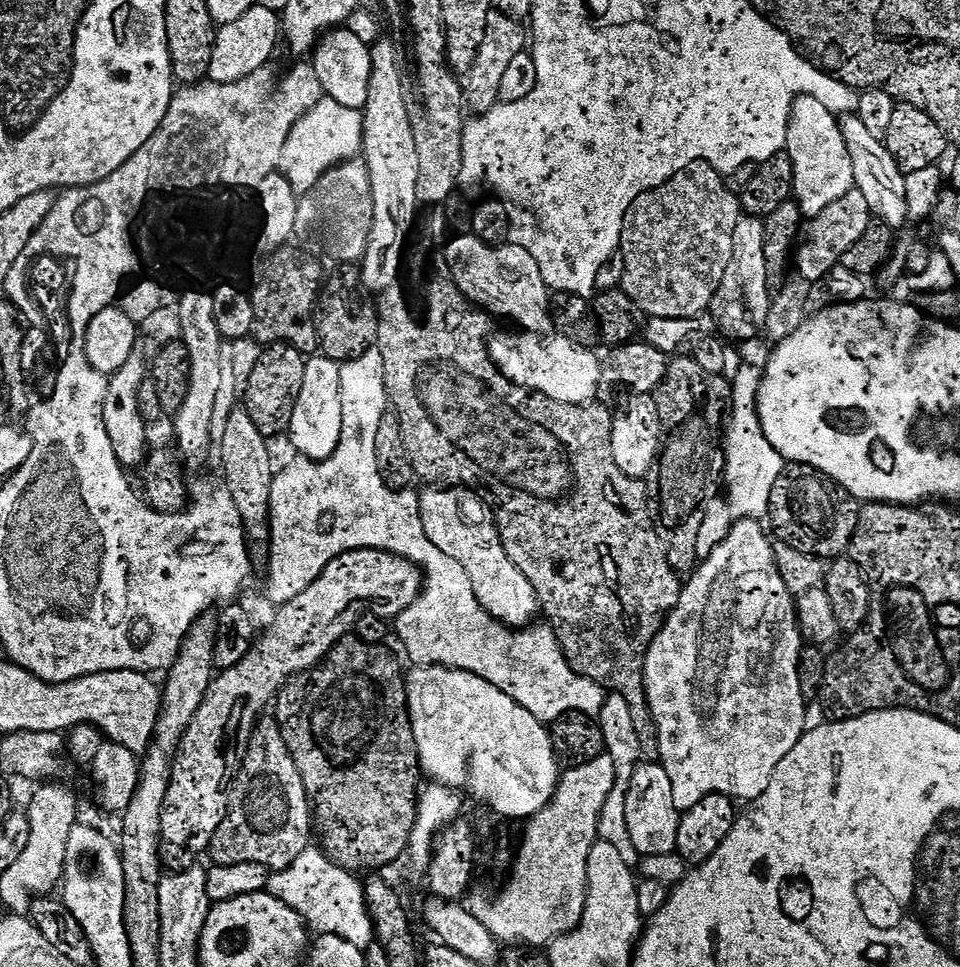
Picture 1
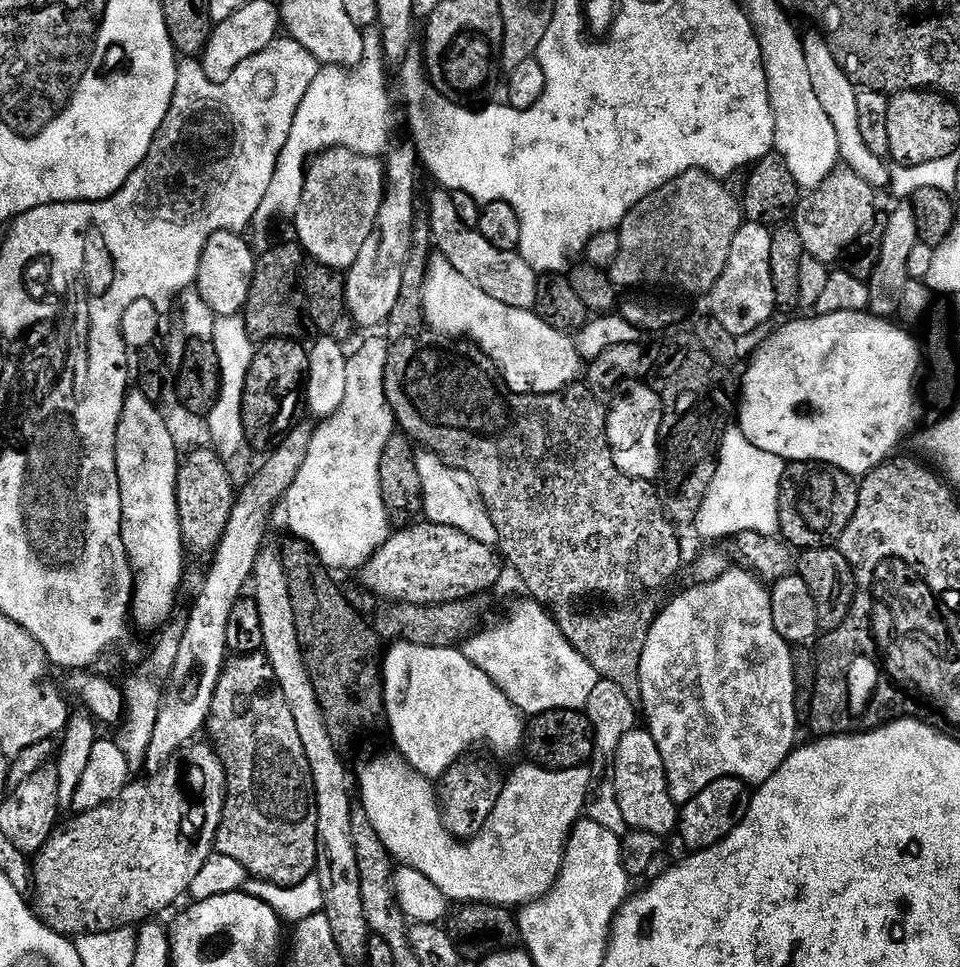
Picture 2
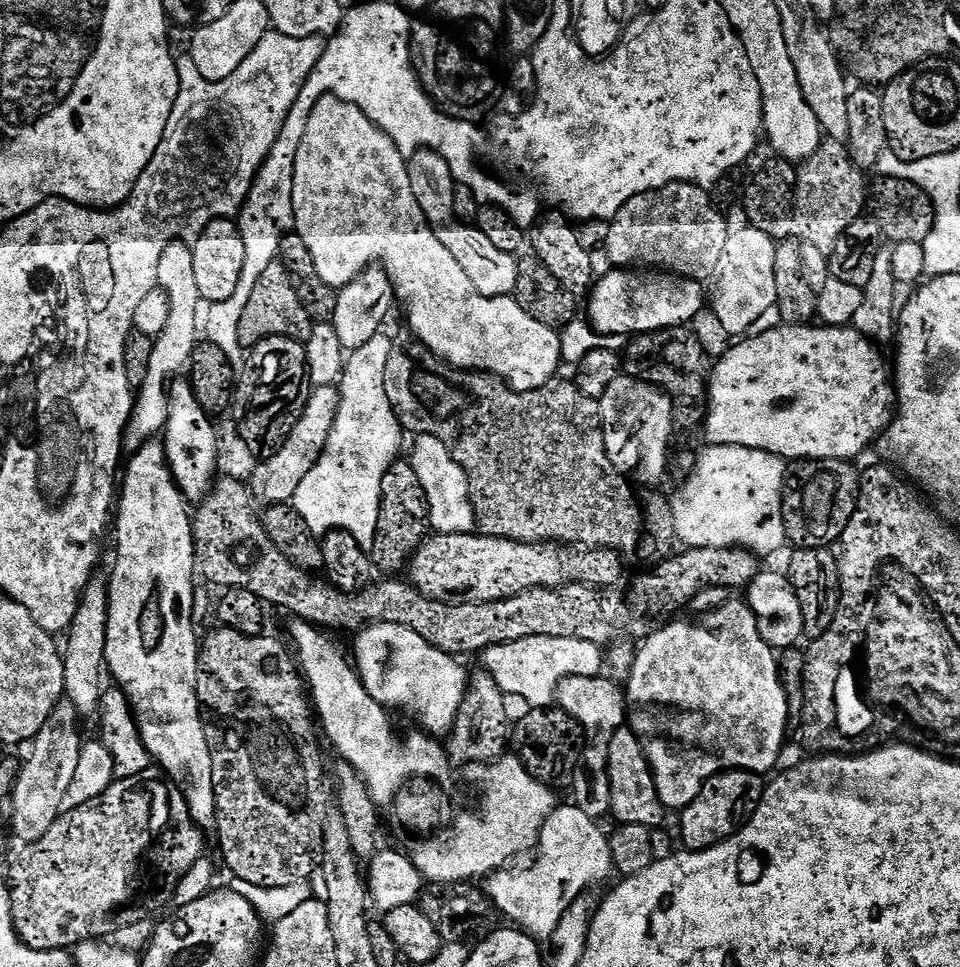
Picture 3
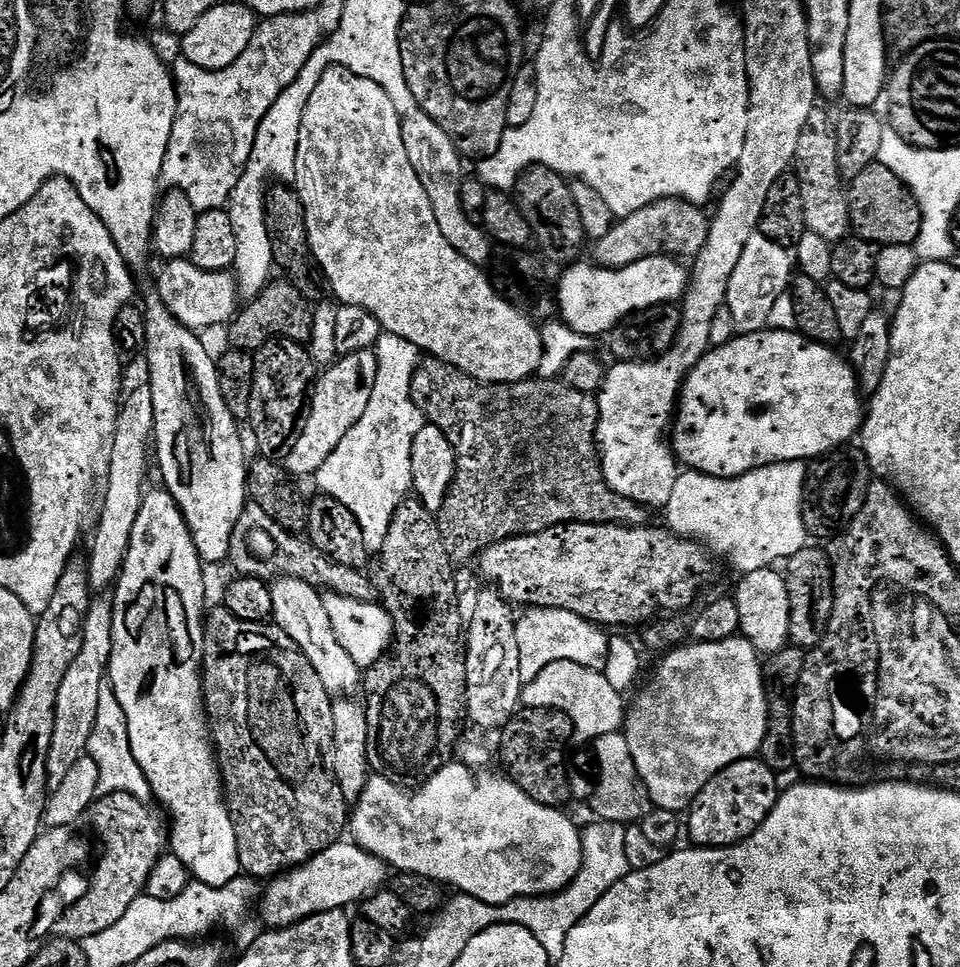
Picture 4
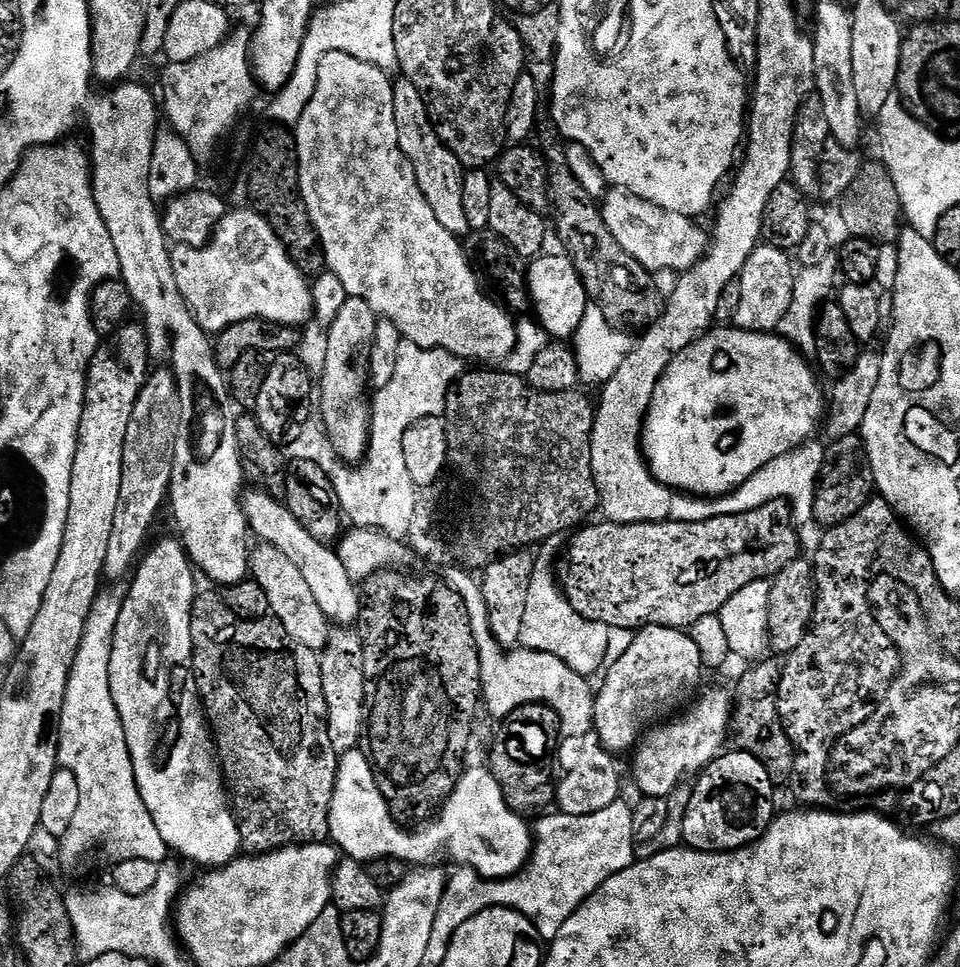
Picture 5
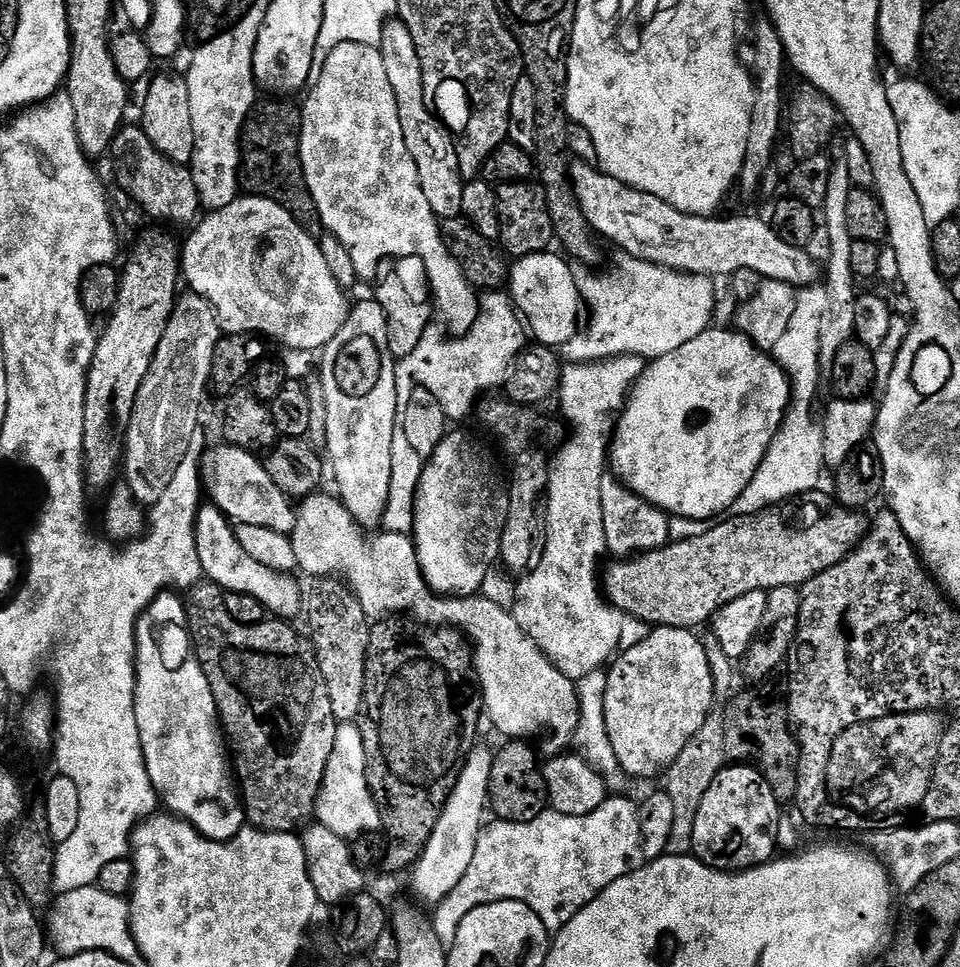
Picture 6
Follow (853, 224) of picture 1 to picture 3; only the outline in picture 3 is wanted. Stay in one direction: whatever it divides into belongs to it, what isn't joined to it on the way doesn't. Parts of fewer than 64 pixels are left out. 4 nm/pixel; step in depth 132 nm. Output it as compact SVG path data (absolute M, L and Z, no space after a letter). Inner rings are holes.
M831 138L825 139L823 143L821 143L817 152L799 165L796 173L796 226L804 244L813 244L814 246L818 246L818 250L822 250L822 254L824 256L829 257L832 255L832 251L838 242L838 238L842 238L842 234L846 234L846 230L850 226L850 222L854 222L859 216L865 215L866 208L864 208L864 202L866 206L866 201L870 196L870 188L868 184L864 185L864 176L865 173L861 171L861 169L857 168L856 163L852 160L852 156L847 150L845 141L833 140Z

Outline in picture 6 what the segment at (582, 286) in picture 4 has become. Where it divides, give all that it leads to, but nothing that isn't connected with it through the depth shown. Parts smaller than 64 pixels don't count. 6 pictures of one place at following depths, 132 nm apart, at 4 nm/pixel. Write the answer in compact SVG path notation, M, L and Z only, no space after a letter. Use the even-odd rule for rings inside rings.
M552 250L543 252L531 252L528 256L519 257L511 265L510 275L507 282L510 289L511 300L515 304L516 310L522 317L523 323L528 323L528 328L532 332L564 332L572 334L577 331L578 323L576 319L582 312L582 293L578 283L577 273L572 273L572 268L560 256L555 256Z

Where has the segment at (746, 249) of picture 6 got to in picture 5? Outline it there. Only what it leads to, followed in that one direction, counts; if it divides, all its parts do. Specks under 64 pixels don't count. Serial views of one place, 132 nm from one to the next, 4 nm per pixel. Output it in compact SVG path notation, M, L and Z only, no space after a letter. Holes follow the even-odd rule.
M611 187L600 204L603 220L610 228L610 232L616 238L618 244L653 274L660 274L664 270L674 270L679 274L688 271L696 265L710 246L710 236L696 224L695 219L686 215L678 214L676 211L668 211L664 207L654 206L637 196L630 195L624 188Z

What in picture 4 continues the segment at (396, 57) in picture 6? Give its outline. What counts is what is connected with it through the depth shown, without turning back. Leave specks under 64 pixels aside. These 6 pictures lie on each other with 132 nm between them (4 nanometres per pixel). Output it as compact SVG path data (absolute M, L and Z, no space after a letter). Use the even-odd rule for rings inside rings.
M413 110L403 117L402 142L406 142L406 154L410 154L410 166L418 174L422 186L426 186L426 194L430 194L430 207L434 210L434 219L446 237L446 242L462 254L462 258L471 264L484 266L492 256L493 241L477 221L469 220L466 210L462 210L460 183L466 178L466 172L460 163L462 157L454 146L452 139L429 116L419 110Z

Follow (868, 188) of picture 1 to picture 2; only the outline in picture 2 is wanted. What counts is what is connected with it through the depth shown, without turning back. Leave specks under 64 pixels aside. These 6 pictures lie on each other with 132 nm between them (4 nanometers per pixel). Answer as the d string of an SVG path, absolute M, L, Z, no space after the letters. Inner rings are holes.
M805 35L803 45L807 71L814 86L814 94L818 94L818 98L822 102L822 110L826 110L830 123L834 125L834 130L838 134L838 150L843 167L854 170L854 174L858 174L858 178L862 178L873 188L877 190L887 189L890 184L889 165L884 165L886 163L885 157L874 154L866 146L866 141L862 138L862 130L858 128L857 85L853 84L851 78L844 73L842 66L838 66L828 41L824 39L823 35Z

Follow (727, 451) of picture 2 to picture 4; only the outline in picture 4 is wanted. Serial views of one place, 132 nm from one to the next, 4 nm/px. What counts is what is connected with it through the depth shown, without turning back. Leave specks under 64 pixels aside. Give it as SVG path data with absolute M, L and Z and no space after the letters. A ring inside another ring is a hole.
M791 460L790 462L782 462L781 464L767 464L761 468L754 469L753 472L747 472L745 476L735 476L733 480L723 480L717 476L703 476L700 472L693 472L691 470L681 471L674 482L674 494L670 494L670 502L666 509L666 515L668 515L667 527L685 540L694 540L697 544L704 545L709 553L715 554L717 557L719 557L718 555L725 556L737 568L737 573L743 574L779 565L779 560L780 563L786 562L791 556L798 554L803 548L809 547L810 544L810 533L808 527L804 525L804 515L802 514L804 479L808 477L808 470L809 465L805 461Z

